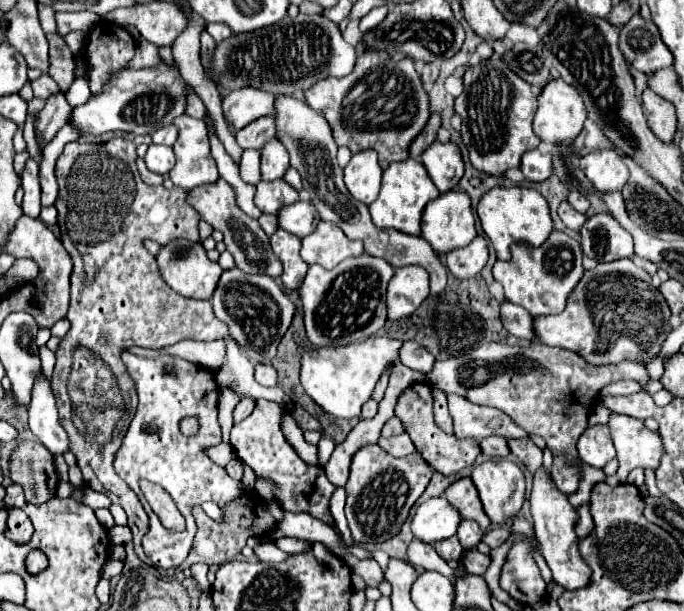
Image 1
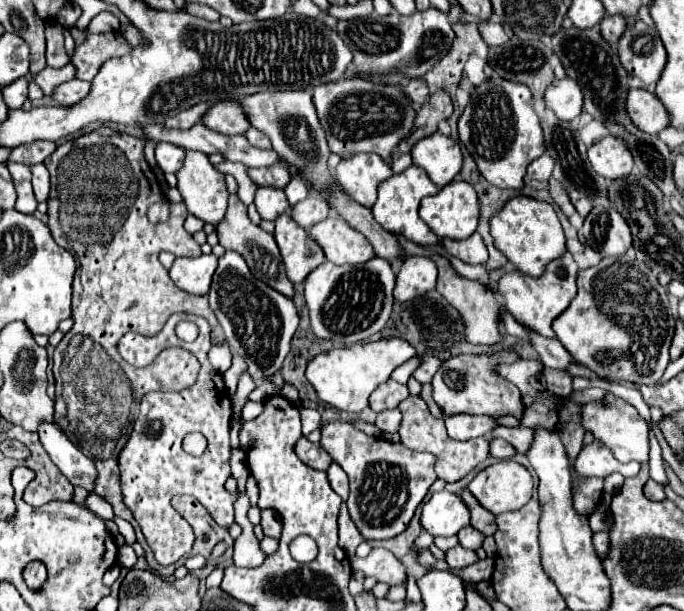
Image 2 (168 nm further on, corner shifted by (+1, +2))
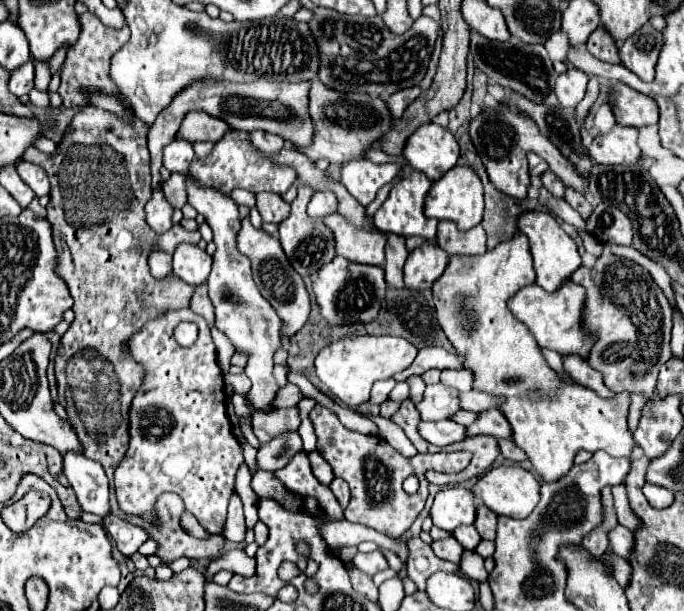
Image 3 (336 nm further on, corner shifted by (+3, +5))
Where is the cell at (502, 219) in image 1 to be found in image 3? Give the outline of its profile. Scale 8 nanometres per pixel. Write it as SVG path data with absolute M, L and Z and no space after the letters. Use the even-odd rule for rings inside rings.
M528 211L520 215L518 219L518 231L524 233L530 239L530 253L534 257L534 269L536 269L536 283L544 287L544 291L554 293L560 289L570 275L580 267L580 253L576 243L572 241L570 235L562 231L558 221L550 213L538 213L538 211Z

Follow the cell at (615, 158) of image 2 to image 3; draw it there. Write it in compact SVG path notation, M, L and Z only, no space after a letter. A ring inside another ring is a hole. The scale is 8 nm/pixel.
M614 125L608 133L596 135L588 147L588 153L602 165L632 165L640 159L640 147L636 143L638 129Z

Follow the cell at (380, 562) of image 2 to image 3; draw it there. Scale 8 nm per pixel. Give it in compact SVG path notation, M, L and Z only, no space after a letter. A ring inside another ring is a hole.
M380 551L356 553L354 559L352 559L352 563L354 563L354 567L358 567L360 571L364 571L368 575L374 575L374 573L378 573L378 571L382 571L382 569L388 567L388 563L386 563L386 559L384 559L384 555Z

